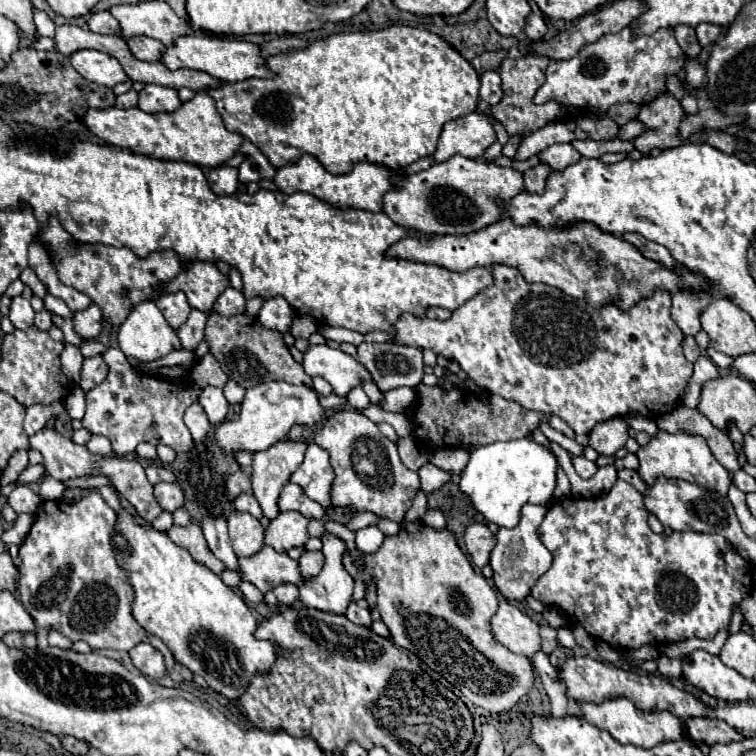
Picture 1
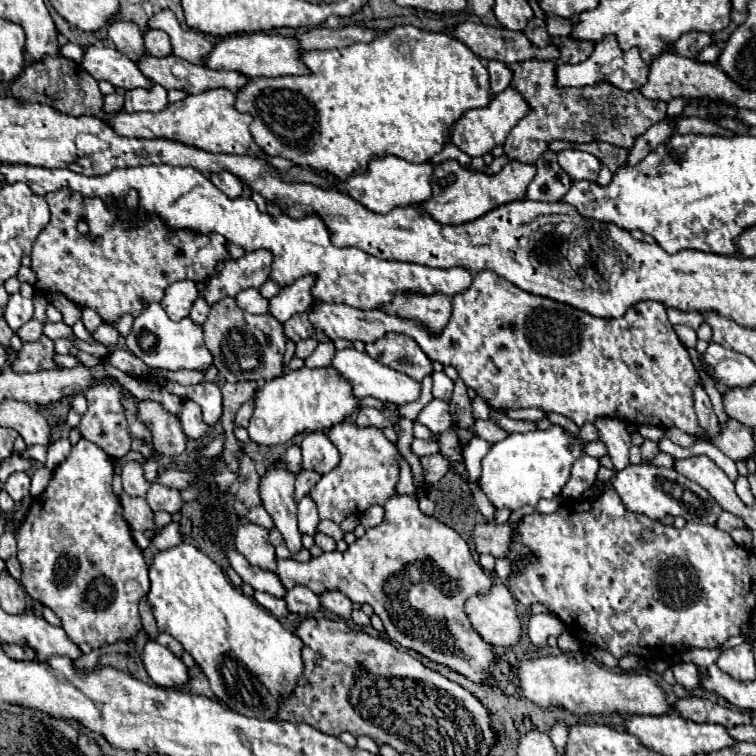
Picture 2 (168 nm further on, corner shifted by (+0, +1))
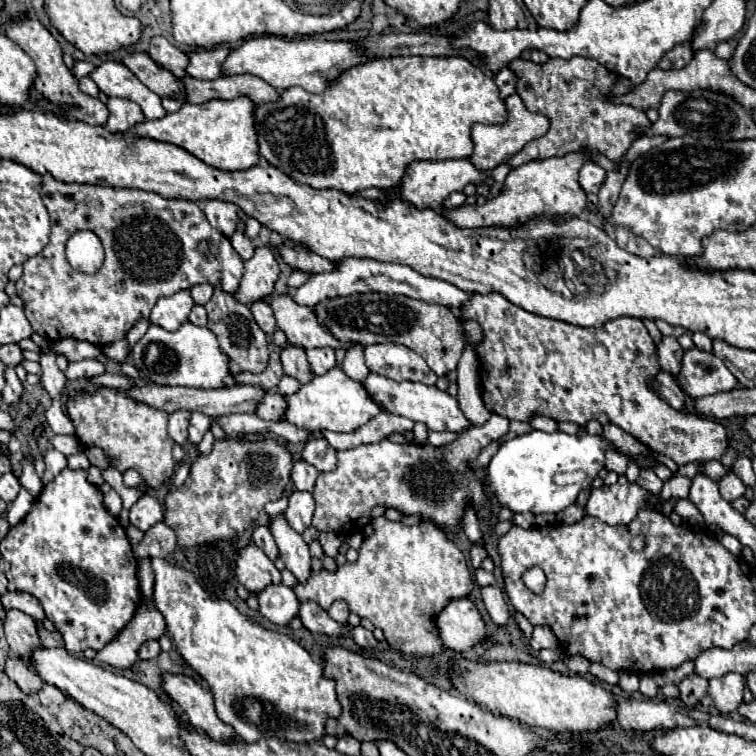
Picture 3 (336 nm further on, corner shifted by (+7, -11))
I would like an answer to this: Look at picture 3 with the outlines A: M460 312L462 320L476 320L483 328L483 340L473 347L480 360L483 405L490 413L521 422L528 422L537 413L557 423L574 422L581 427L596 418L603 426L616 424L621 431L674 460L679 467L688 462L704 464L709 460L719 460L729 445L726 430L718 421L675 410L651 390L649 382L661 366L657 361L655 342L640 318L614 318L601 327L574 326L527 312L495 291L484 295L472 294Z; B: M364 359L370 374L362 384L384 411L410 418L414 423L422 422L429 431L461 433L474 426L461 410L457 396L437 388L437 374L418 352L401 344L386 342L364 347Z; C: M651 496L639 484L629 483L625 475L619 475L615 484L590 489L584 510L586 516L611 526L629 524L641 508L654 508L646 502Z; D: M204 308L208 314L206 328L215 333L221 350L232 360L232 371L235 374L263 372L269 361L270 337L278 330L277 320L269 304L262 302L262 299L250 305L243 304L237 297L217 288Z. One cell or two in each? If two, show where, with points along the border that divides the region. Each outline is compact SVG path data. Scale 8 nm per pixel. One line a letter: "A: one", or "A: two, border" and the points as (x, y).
A: one
B: two, border (370, 373), (379, 373), (398, 381), (411, 379), (435, 385)
C: one
D: two, border (250, 305), (249, 309), (256, 323), (269, 337)

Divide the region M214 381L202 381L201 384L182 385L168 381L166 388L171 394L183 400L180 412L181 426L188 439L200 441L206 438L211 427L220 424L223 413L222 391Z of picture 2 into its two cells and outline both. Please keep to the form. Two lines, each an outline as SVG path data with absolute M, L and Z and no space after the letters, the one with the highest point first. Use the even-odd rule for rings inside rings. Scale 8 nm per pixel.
M168 381L166 388L171 394L180 396L183 401L192 400L200 406L203 420L210 427L216 427L220 424L223 413L222 391L214 381L202 381L201 384L182 385L179 382Z
M185 400L181 410L179 417L186 437L197 441L206 438L211 427L204 422L200 406L192 400Z

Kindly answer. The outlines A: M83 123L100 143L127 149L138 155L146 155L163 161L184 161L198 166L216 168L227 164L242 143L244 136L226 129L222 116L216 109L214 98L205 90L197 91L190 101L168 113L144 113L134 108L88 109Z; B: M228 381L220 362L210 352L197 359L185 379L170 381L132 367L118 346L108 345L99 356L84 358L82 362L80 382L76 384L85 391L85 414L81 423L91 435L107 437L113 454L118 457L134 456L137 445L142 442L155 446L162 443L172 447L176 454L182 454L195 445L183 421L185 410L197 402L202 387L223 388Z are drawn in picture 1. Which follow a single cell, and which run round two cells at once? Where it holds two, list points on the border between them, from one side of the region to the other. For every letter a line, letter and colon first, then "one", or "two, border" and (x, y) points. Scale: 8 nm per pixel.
A: one
B: two, border (98, 356), (107, 364), (107, 374), (98, 384), (85, 392)

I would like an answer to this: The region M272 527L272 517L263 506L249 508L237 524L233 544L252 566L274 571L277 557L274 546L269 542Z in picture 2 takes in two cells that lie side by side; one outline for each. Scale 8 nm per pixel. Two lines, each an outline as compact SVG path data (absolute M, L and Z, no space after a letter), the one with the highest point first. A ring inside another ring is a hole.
M263 506L249 508L244 518L247 519L247 521L250 521L250 523L261 526L261 528L265 528L265 530L268 531L274 527L272 517L266 512L266 509Z
M240 518L233 544L235 550L245 556L252 566L263 570L274 571L276 569L275 548L269 542L269 531L265 528L252 524L245 518Z

